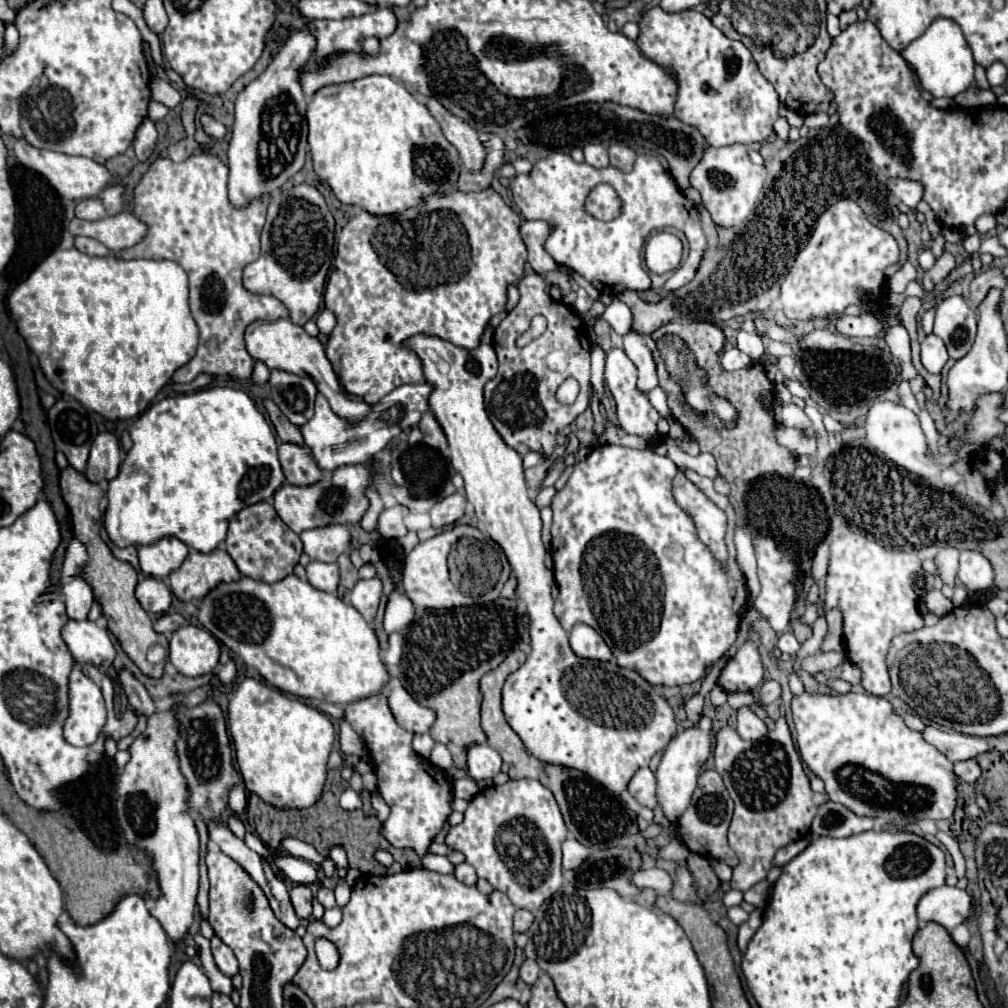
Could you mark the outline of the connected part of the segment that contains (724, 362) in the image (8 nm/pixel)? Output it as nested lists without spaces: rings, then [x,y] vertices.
[[[733,347],[733,349],[729,349],[729,351],[723,351],[723,353],[721,353],[721,359],[719,359],[719,363],[721,363],[721,367],[723,367],[725,371],[743,369],[743,367],[747,367],[751,361],[753,361],[753,359],[751,359],[747,353],[739,351],[737,347]]]

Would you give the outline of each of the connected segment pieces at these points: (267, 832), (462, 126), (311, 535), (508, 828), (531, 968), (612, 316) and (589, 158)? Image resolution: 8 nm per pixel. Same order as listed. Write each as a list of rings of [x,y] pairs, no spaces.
[[[329,771],[327,781],[321,793],[321,799],[307,809],[277,809],[273,805],[263,803],[257,795],[251,795],[247,801],[247,817],[249,825],[261,837],[261,841],[271,847],[279,849],[281,837],[295,837],[309,845],[313,845],[323,857],[329,855],[333,845],[347,847],[349,859],[375,859],[375,851],[387,849],[389,843],[379,835],[381,821],[377,817],[365,817],[363,811],[345,811],[339,805],[339,795],[347,789],[347,781],[341,777],[339,771]]]
[[[433,95],[427,97],[427,109],[441,125],[447,141],[459,151],[461,163],[471,171],[479,171],[485,161],[485,149],[477,139],[477,131],[469,127],[469,123],[465,123],[461,117],[445,111],[445,107],[433,99]]]
[[[329,525],[323,529],[303,531],[301,535],[303,551],[317,561],[333,563],[341,553],[349,551],[351,535],[347,525]]]
[[[519,779],[477,793],[469,801],[463,823],[447,833],[445,845],[461,851],[477,875],[487,879],[493,889],[507,893],[515,907],[535,913],[563,883],[561,843],[565,837],[567,827],[553,793],[537,779]]]
[[[525,959],[525,963],[521,965],[521,979],[527,985],[533,985],[535,979],[537,979],[537,975],[539,975],[539,965],[533,959]]]
[[[613,299],[613,303],[611,303],[609,307],[605,307],[605,311],[603,311],[601,315],[591,317],[591,319],[587,321],[587,327],[593,329],[593,325],[595,325],[599,319],[607,321],[617,335],[627,335],[627,333],[633,329],[633,315],[631,315],[629,307],[627,307],[623,301],[619,301],[619,299]]]
[[[587,143],[583,147],[583,151],[585,151],[585,163],[589,163],[593,167],[605,167],[605,165],[609,165],[607,149],[601,143]]]

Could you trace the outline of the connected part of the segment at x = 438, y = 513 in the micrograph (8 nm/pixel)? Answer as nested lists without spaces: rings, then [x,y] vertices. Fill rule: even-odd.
[[[461,491],[445,497],[443,501],[435,503],[435,507],[431,509],[431,519],[435,527],[447,527],[453,525],[457,519],[463,517],[465,513],[465,495]]]

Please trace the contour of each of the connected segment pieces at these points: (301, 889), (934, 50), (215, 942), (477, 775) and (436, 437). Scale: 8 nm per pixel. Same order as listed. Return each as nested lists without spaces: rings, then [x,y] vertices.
[[[295,885],[291,891],[291,903],[295,907],[295,913],[299,919],[309,919],[311,917],[311,901],[313,901],[313,893],[307,885]]]
[[[945,17],[935,19],[927,27],[927,31],[919,39],[915,39],[901,55],[915,69],[921,87],[929,91],[933,97],[955,97],[957,93],[965,91],[969,85],[975,83],[973,53],[965,43],[961,27],[957,27],[957,21],[953,19],[945,19]]]
[[[219,937],[211,939],[211,951],[213,951],[215,963],[217,963],[221,973],[225,973],[227,977],[233,977],[233,975],[239,973],[239,965],[237,965],[235,953]]]
[[[487,743],[473,745],[467,751],[467,771],[475,781],[493,779],[501,771],[501,763],[501,755]]]
[[[427,411],[427,413],[421,417],[419,429],[421,429],[423,439],[425,439],[425,443],[427,443],[429,447],[439,449],[441,453],[447,451],[447,439],[445,439],[445,433],[443,433],[441,425],[437,423],[437,419],[435,419],[435,415],[433,415],[431,411]]]

